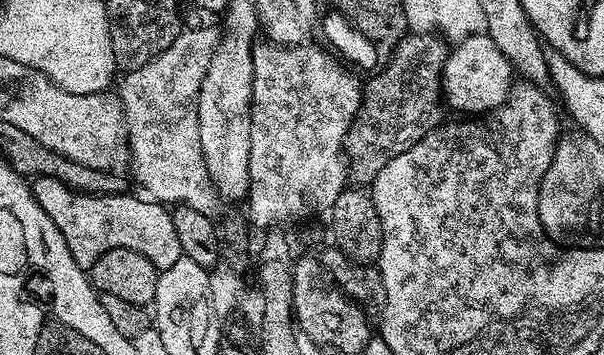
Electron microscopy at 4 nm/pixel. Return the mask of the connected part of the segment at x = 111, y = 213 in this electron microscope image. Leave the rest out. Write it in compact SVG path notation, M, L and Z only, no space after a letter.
M37 176L31 185L38 206L42 206L54 226L58 226L62 238L66 238L66 246L70 246L74 262L78 262L80 268L91 268L102 254L106 254L106 250L115 248L129 248L138 250L138 254L146 254L158 270L174 266L174 262L180 260L178 233L174 230L172 213L165 205L148 198L139 200L129 194L92 196L89 192L76 192L53 176Z

